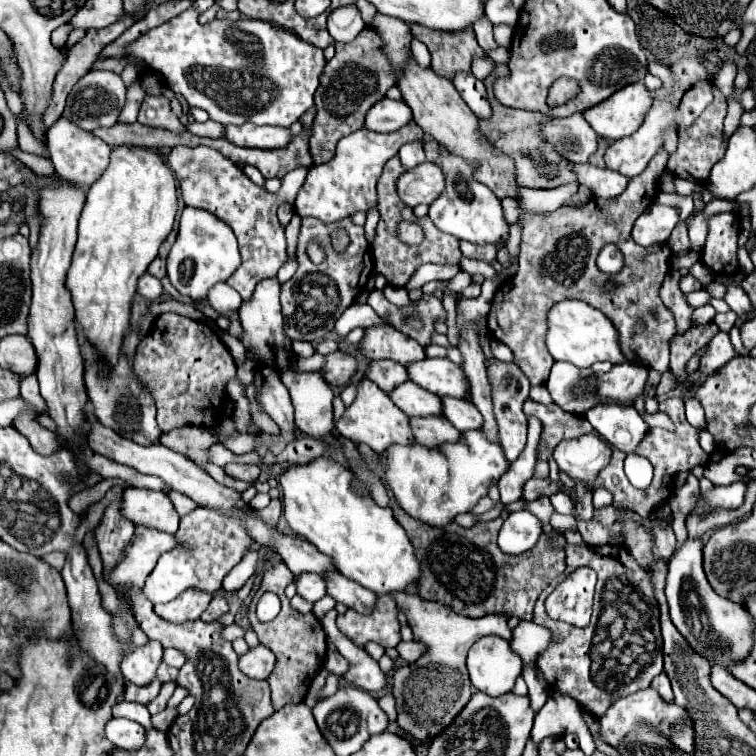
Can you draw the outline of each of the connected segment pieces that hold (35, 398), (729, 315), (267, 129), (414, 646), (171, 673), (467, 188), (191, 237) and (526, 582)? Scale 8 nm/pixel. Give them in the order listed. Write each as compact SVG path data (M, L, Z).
M35 374L21 380L21 396L27 402L33 402L33 406L37 406L37 410L41 410L41 414L45 414L45 402L43 402L43 398L39 394L39 384L37 384Z
M729 310L729 312L725 312L725 314L717 314L713 322L715 322L723 332L729 332L729 330L733 328L735 320L737 320L737 314L735 314L733 310Z
M241 124L241 126L225 126L225 140L229 140L235 146L245 148L281 148L287 146L291 140L289 130L277 130L275 126L253 126L253 124Z
M413 640L411 642L399 642L395 648L405 662L415 662L425 652L425 646L419 646L419 642L413 642Z
M161 662L159 664L159 670L157 670L157 678L161 678L161 682L175 682L177 672L179 672L177 668L171 668L165 662Z
M441 146L439 166L445 176L445 190L429 206L429 218L433 220L433 224L443 232L457 236L459 240L473 242L473 244L505 242L505 234L507 234L509 226L503 220L501 202L497 196L491 194L491 190L487 186L483 186L481 182L475 180L473 172L477 170L477 164L469 162L461 156L455 156L447 148Z
M187 206L181 212L177 240L167 256L167 276L171 284L187 298L205 300L209 288L217 282L225 282L239 264L241 256L233 230L211 212Z
M393 504L393 512L397 516L397 522L405 528L409 540L415 546L415 554L421 560L421 582L419 582L419 596L425 600L435 600L441 604L451 606L457 614L469 616L469 618L481 618L487 614L501 614L507 618L519 618L519 620L531 620L533 618L533 606L537 596L549 586L551 580L555 580L559 574L565 572L565 550L553 548L547 534L541 534L539 542L533 550L527 550L521 556L507 556L497 546L497 532L503 524L501 518L491 522L477 522L473 528L461 528L457 524L447 524L443 528L433 528L423 522L417 522L409 518L397 504Z

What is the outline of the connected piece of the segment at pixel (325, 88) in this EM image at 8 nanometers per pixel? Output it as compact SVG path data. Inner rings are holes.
M365 28L357 34L353 42L335 44L335 56L327 62L321 84L315 94L315 124L313 136L309 140L311 158L315 164L329 162L335 154L335 146L343 136L353 134L355 130L363 128L363 118L367 110L385 98L385 92L395 86L395 74L389 66L389 60L381 52L381 38L373 28Z

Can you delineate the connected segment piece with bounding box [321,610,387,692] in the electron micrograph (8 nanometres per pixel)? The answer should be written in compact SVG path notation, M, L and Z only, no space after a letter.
M337 610L327 612L321 618L321 626L327 634L327 640L343 654L343 658L349 662L349 670L345 672L345 682L361 688L365 692L377 692L381 688L385 688L387 680L385 674L379 670L377 662L359 646L355 646L347 636L343 636L339 632L339 628L335 626L335 618L337 618Z

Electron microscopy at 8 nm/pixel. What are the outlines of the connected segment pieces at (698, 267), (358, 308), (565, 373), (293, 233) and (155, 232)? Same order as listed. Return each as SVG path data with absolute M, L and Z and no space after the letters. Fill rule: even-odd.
M701 261L696 262L689 269L689 273L701 282L702 289L704 289L709 283L714 280L714 273Z
M353 304L337 322L335 322L335 328L333 332L337 336L347 336L353 328L361 326L361 328L369 328L369 326L375 326L375 324L387 324L383 322L381 318L375 316L373 308L369 308L367 304Z
M555 362L551 368L551 376L547 380L547 390L551 392L553 402L571 414L581 414L587 408L593 408L597 400L613 396L617 400L621 398L637 398L643 392L643 386L647 382L647 368L633 362L623 362L613 366L607 374L595 374L591 368L577 368L569 362Z
M295 214L291 218L291 222L285 226L285 236L287 236L287 252L291 256L295 256L295 248L297 248L297 236L299 236L299 226L301 226L301 218Z
M117 146L111 150L111 162L105 174L87 190L87 200L79 216L79 238L73 254L73 262L67 274L67 286L73 294L75 322L83 328L91 342L97 342L109 364L117 362L119 348L123 344L123 334L129 328L129 308L137 292L137 278L147 270L159 252L161 242L173 228L177 214L177 186L171 168L161 160L161 156L143 146Z

